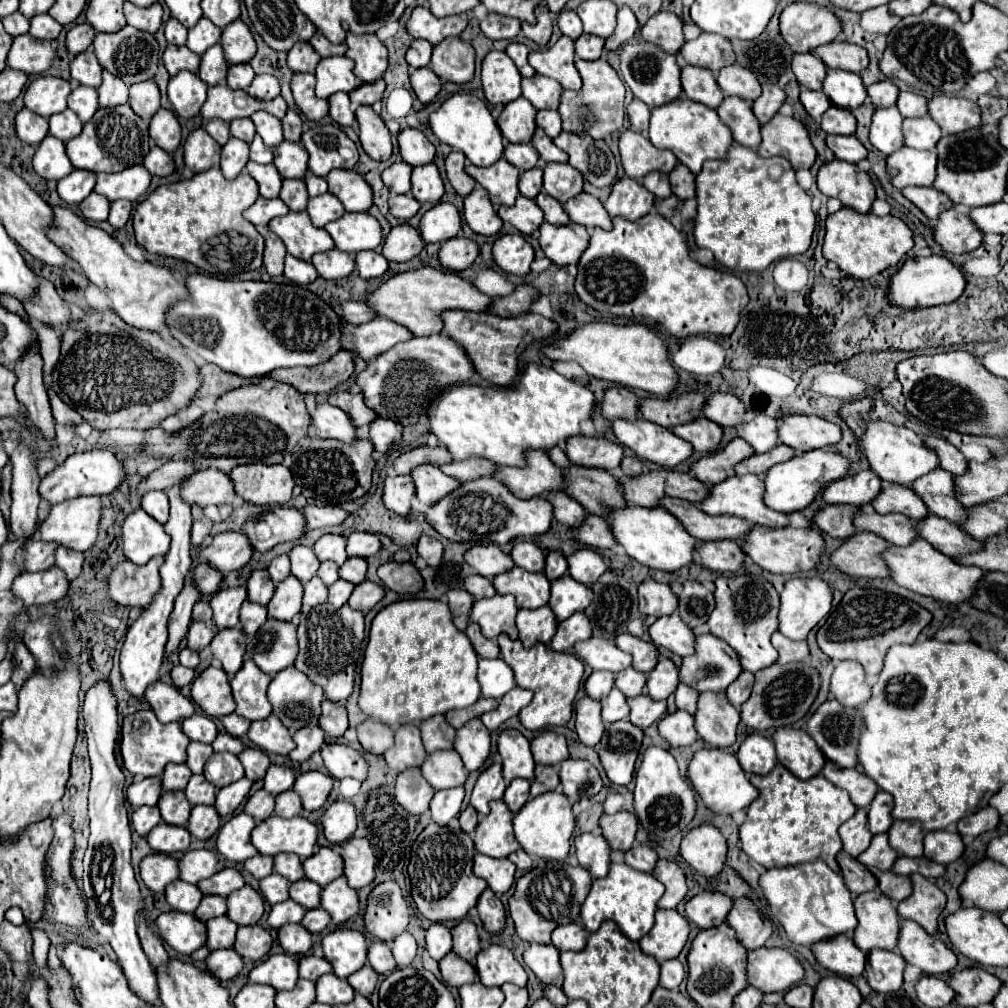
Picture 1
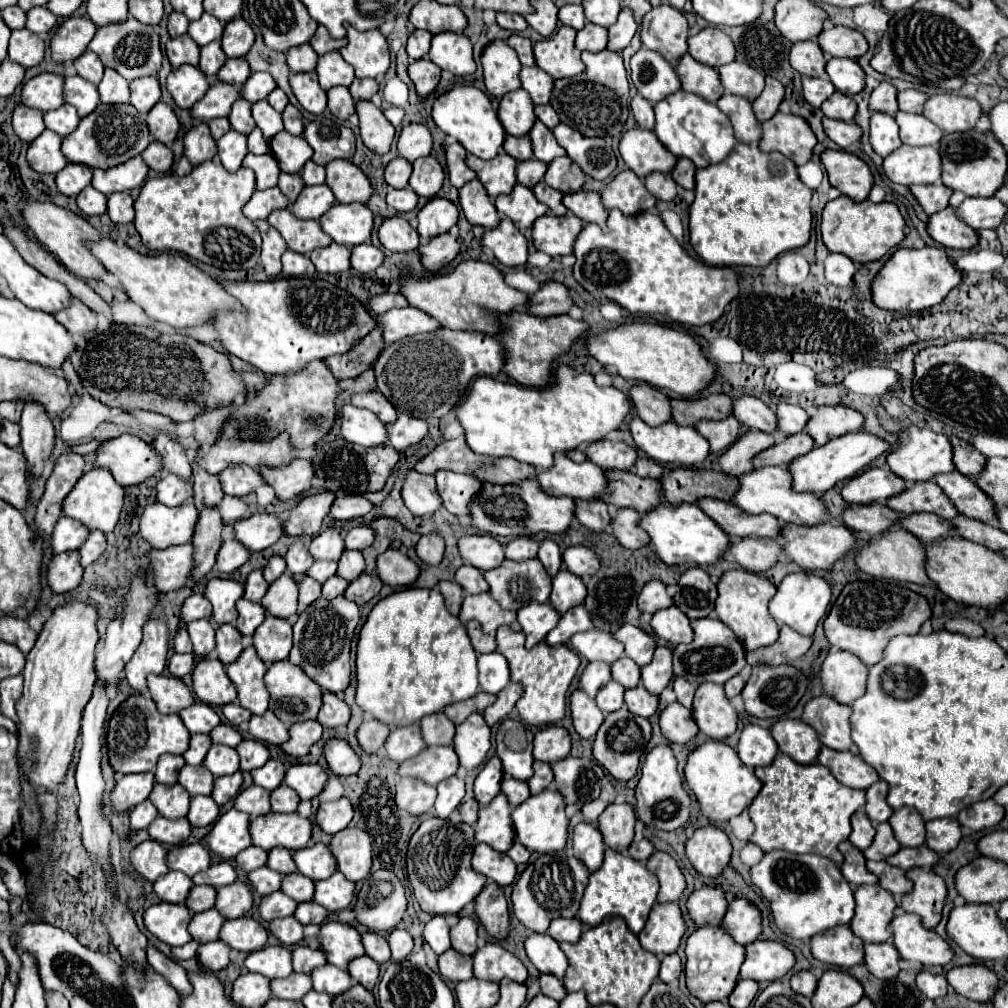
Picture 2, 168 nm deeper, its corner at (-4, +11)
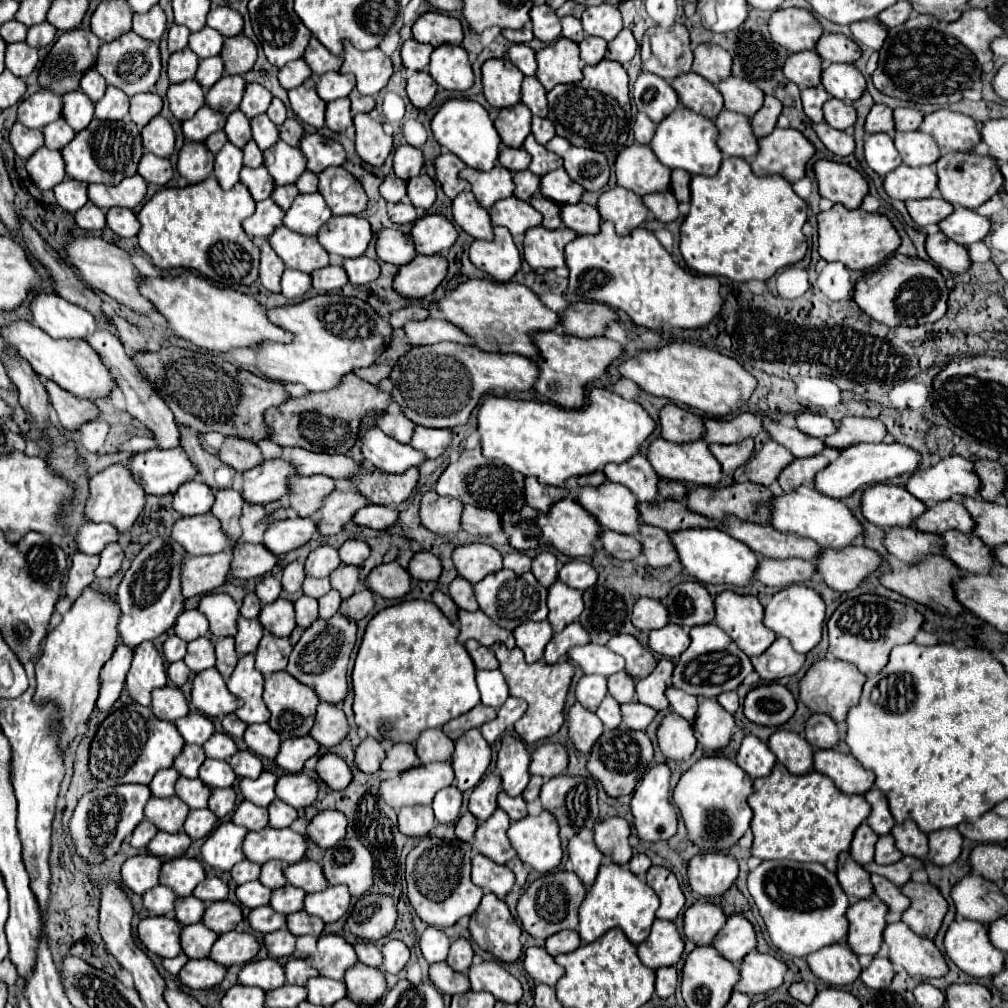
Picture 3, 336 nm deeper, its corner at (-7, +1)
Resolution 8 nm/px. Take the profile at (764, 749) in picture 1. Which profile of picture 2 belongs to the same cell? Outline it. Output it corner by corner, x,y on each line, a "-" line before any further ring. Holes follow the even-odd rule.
747,725
741,731
737,751
739,759
753,769
757,765
769,765
775,759
779,747
767,729
759,725

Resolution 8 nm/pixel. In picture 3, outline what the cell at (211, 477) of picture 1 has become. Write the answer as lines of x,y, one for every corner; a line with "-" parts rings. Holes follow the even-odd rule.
268,459
262,465
244,473
244,499
248,503
264,505
288,495
288,481
294,477
294,465
280,459

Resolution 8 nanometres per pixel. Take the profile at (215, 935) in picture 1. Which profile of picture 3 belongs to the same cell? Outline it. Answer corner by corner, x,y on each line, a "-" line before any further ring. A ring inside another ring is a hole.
204,923
186,925
182,927
182,933
180,933
180,947
190,959
204,959
208,957
216,937
218,935
210,931

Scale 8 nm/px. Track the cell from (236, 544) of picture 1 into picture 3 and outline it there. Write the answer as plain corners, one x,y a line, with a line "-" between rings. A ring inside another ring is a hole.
302,517
284,519
266,529
264,545
276,555
284,555
292,549
306,545
316,531
318,527
314,519
302,519

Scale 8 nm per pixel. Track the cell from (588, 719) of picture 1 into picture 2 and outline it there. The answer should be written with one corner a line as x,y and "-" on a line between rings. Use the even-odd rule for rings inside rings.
581,689
573,691
573,695
571,695
571,717
573,717
575,731
583,739
593,739
605,719
603,711
599,711
595,699
587,697
585,691
581,691

